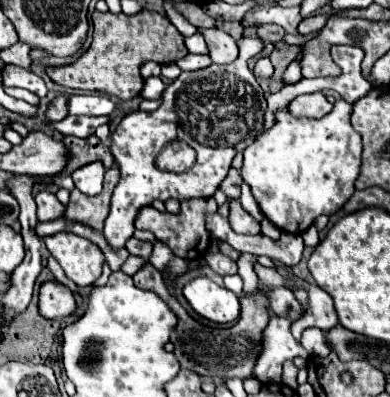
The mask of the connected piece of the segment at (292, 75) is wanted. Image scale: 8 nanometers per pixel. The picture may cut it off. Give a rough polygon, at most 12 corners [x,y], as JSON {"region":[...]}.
{"region":[[296,61],[282,75],[284,85],[294,85],[302,79]]}

